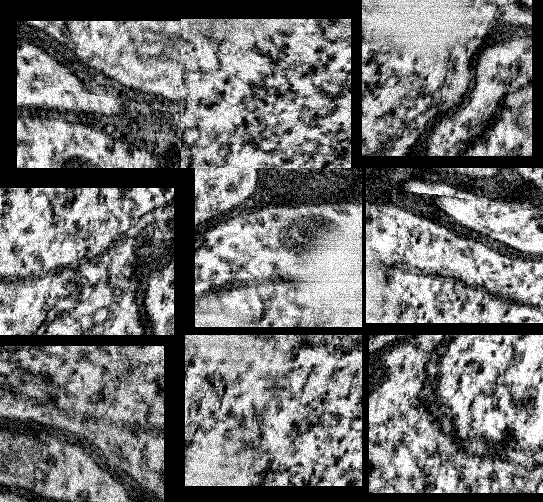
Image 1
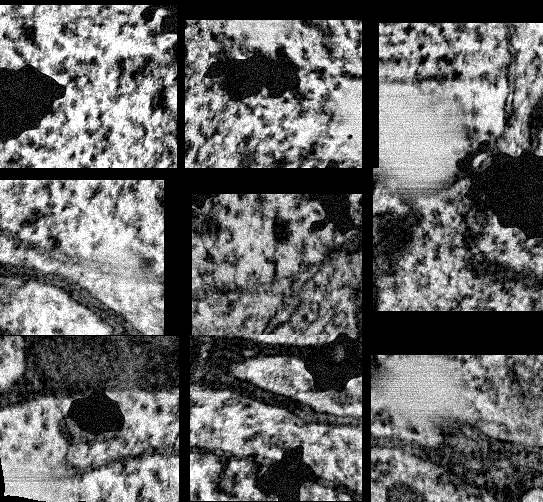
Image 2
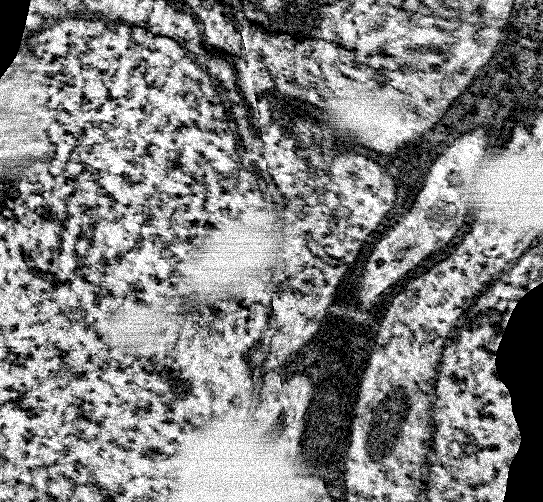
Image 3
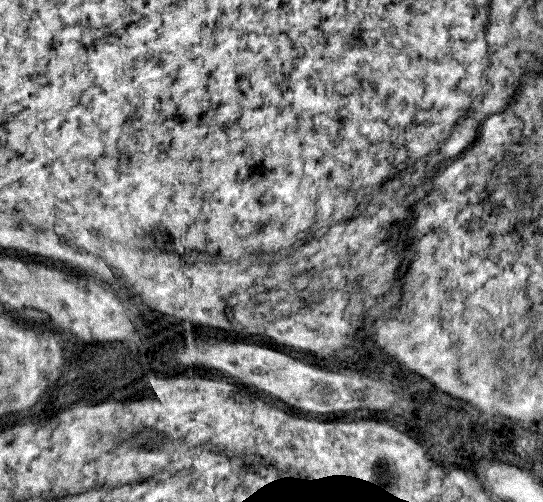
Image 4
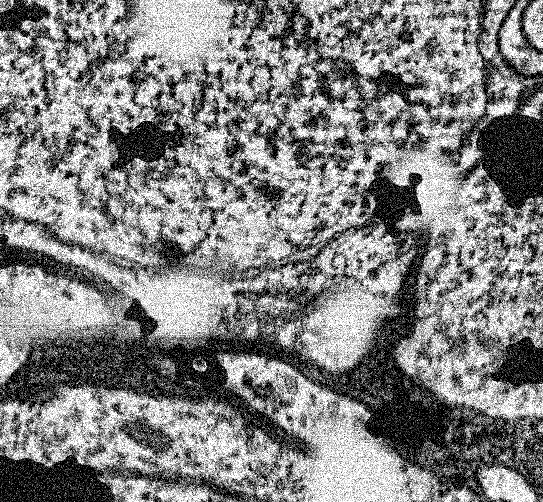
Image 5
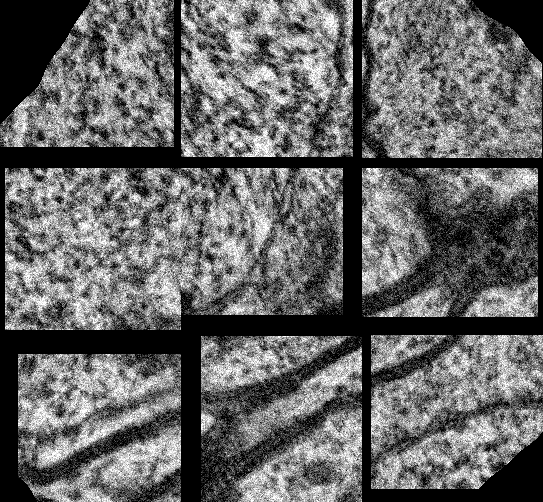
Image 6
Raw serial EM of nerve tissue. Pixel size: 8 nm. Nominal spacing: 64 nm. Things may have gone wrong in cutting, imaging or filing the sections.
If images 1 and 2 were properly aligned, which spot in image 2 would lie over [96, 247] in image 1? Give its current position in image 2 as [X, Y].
[307, 252]

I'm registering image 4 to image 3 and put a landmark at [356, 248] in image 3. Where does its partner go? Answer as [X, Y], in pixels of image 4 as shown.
[251, 332]

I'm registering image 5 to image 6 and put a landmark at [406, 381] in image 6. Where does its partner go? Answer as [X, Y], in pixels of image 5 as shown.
[282, 453]

